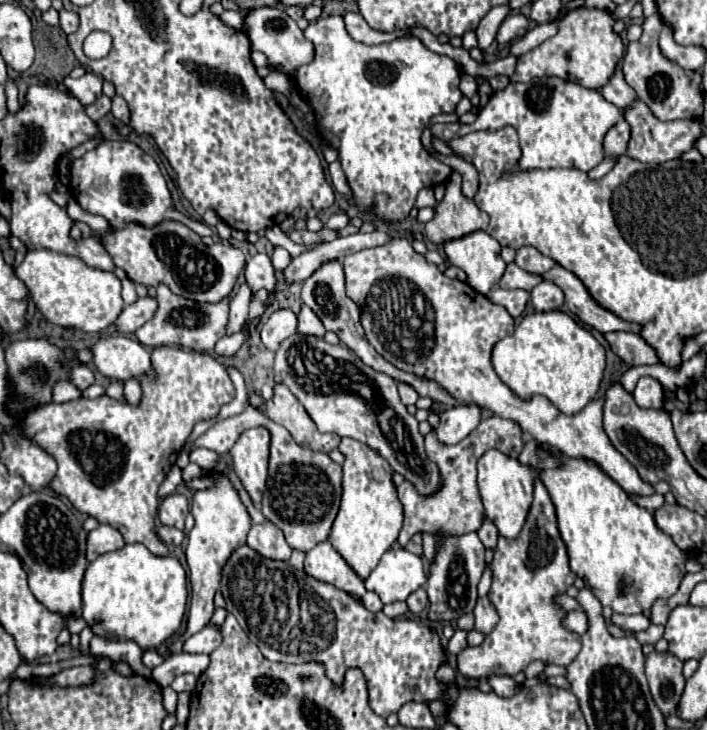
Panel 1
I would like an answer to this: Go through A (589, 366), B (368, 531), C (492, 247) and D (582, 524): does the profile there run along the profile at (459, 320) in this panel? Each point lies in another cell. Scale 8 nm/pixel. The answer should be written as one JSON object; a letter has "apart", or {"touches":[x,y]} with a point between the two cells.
{"A":{"touches":[532,395]},"B":"apart","C":{"touches":[474,289]},"D":{"touches":[597,465]}}

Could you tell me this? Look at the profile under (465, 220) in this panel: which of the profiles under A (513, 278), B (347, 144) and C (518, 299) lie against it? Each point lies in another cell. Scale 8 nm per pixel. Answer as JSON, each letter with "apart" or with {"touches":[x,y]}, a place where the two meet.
{"A":"apart","B":{"touches":[448,175]},"C":"apart"}

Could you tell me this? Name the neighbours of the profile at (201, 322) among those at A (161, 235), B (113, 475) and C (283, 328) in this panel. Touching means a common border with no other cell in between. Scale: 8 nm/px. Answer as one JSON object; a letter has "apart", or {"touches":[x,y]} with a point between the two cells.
{"A":{"touches":[188,297]},"B":{"touches":[182,348]},"C":"apart"}

